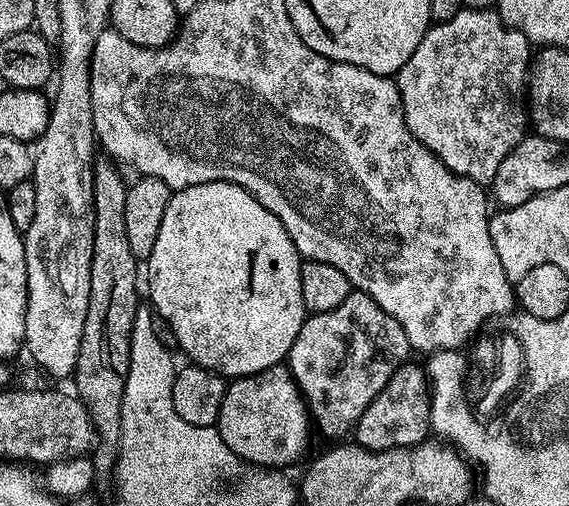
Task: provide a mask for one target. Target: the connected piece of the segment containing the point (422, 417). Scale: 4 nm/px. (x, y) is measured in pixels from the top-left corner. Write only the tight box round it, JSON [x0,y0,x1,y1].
[354,361,430,451]

